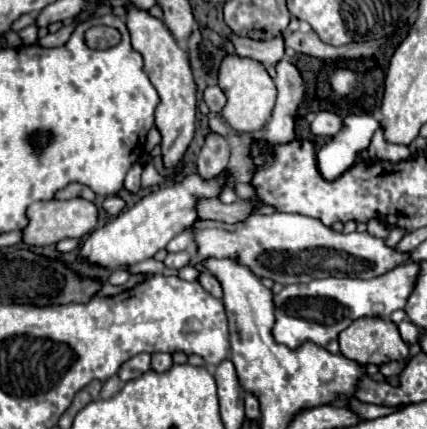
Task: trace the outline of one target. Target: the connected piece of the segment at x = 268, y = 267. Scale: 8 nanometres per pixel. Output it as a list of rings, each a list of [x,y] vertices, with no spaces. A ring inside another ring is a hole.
[[[257,212],[235,224],[197,218],[191,224],[191,230],[197,251],[195,259],[192,258],[188,265],[194,267],[207,258],[231,258],[245,264],[257,278],[271,278],[283,286],[329,276],[375,278],[407,260],[407,254],[399,254],[385,246],[383,238],[373,238],[367,232],[333,232],[319,220],[301,214]]]

